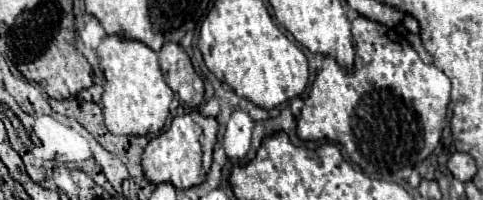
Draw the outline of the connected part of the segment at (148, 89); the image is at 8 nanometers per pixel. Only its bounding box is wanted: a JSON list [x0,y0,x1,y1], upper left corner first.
[96,35,174,135]

